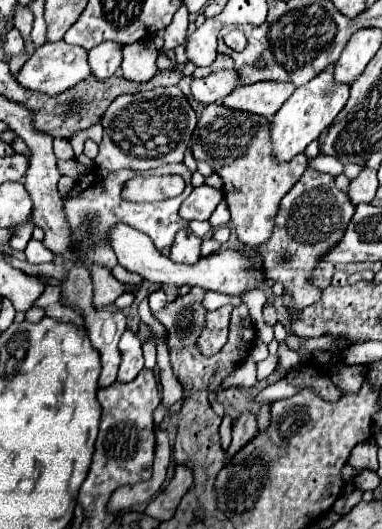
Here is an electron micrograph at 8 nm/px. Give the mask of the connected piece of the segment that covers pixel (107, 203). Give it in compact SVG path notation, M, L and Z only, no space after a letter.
M184 162L179 164L167 164L151 170L149 174L161 174L161 176L169 174L177 174L187 182L187 188L183 190L183 194L179 194L177 198L165 200L165 202L155 202L155 204L135 204L135 202L127 202L121 196L123 184L131 178L137 176L137 172L133 170L119 170L119 172L105 172L105 170L97 170L95 174L83 176L81 178L81 186L77 184L65 198L63 198L63 206L65 206L65 214L69 224L73 226L73 244L77 254L85 256L87 262L97 262L101 266L113 268L117 264L117 260L113 258L113 250L109 250L109 246L105 246L105 230L109 230L109 226L115 226L117 222L125 222L131 228L135 228L149 236L155 247L161 251L166 247L171 247L175 234L181 228L187 228L189 224L177 214L183 198L187 198L185 194L189 194L191 188L191 174L185 168Z

